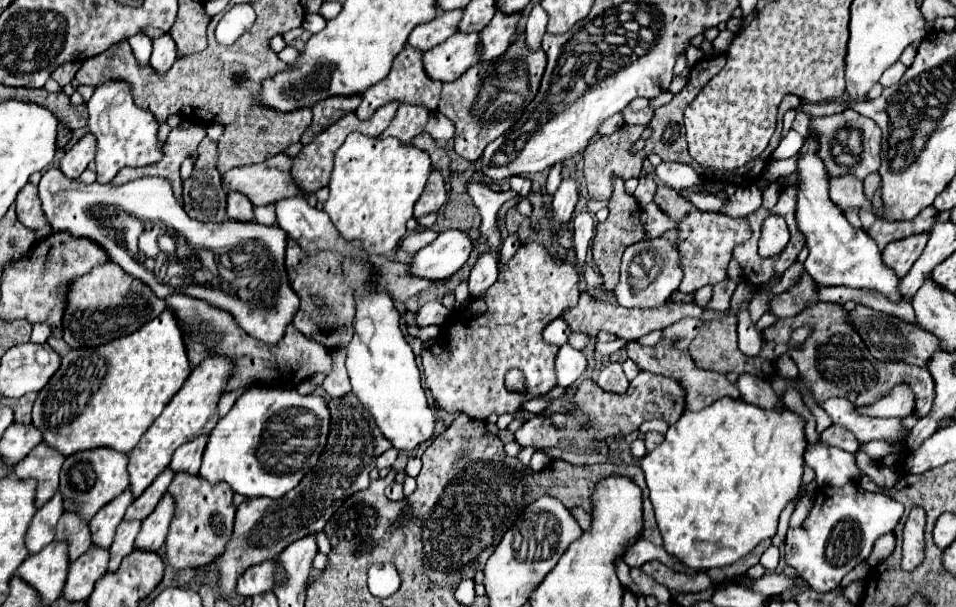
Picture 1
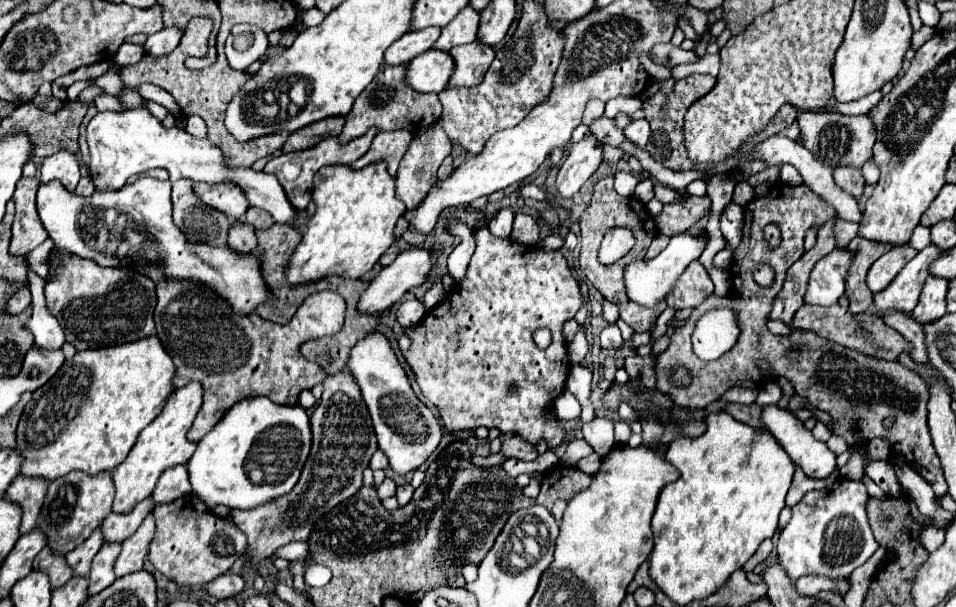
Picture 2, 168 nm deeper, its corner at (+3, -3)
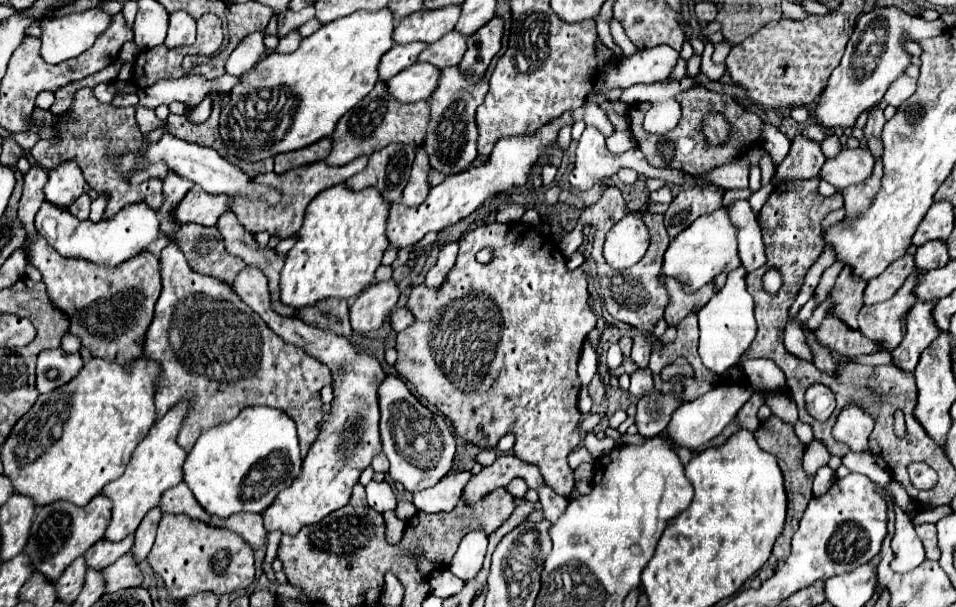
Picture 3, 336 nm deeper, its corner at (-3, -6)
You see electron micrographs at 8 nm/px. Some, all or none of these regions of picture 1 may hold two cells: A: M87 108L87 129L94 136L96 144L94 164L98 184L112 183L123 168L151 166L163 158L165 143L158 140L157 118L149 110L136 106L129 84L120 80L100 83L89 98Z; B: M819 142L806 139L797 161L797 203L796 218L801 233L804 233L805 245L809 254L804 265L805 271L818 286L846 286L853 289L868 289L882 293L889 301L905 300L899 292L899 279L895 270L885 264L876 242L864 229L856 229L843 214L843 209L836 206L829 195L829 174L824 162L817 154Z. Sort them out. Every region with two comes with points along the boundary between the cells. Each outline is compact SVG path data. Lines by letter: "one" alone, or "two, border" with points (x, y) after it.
A: one
B: one

